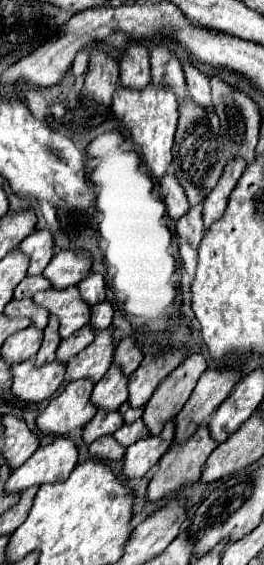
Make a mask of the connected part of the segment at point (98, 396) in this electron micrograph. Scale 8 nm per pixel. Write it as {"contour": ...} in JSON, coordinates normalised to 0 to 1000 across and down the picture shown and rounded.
{"contour":[[[439,646],[356,681],[341,710],[386,727],[439,727],[485,706],[485,667],[455,660]]]}

